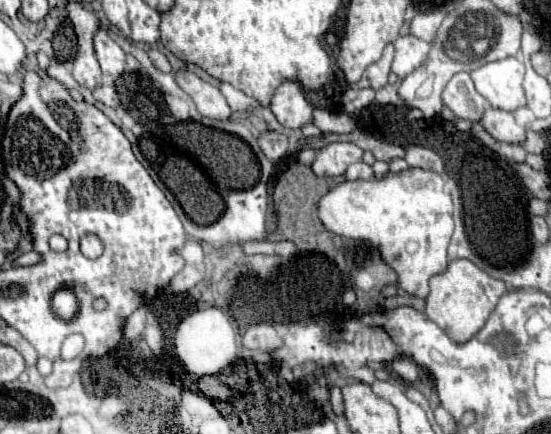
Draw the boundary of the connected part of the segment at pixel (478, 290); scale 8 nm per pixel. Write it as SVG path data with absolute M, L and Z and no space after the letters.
M452 260L444 274L430 280L430 294L426 298L426 316L438 324L456 344L468 342L488 320L502 294L508 292L504 282L484 274L476 264L468 260Z

